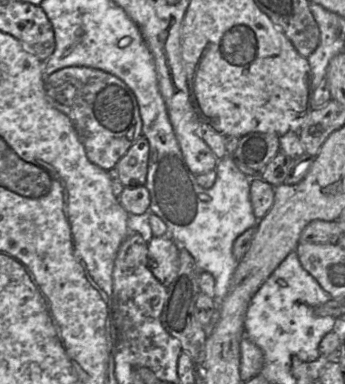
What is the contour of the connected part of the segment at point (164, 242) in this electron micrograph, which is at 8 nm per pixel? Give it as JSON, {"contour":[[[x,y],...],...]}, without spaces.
{"contour":[[[153,236],[147,243],[148,267],[154,277],[168,287],[179,269],[179,247],[170,236]]]}

